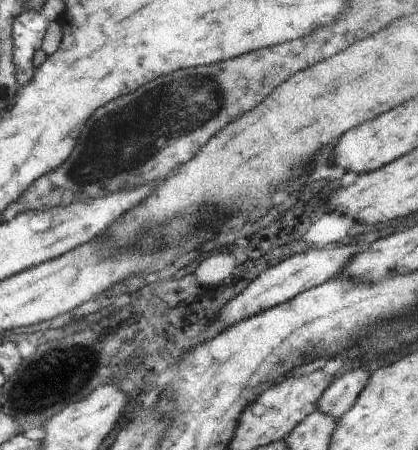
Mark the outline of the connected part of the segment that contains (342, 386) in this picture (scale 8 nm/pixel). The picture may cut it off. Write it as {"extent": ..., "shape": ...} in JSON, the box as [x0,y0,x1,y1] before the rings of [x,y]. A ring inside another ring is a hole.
{"extent":[318,368,370,420],"shape":[[[360,368],[333,379],[331,385],[318,399],[318,410],[338,420],[353,407],[363,391],[370,373]]]}

